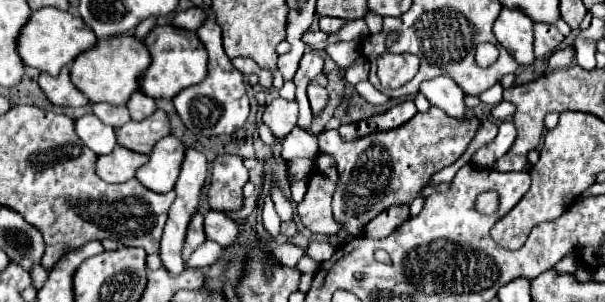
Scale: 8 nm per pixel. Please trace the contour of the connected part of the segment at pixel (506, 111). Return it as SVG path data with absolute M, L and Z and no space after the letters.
M503 100L501 103L499 103L492 109L491 114L496 119L504 120L508 116L513 116L514 112L515 106L513 104L510 104L510 102Z

